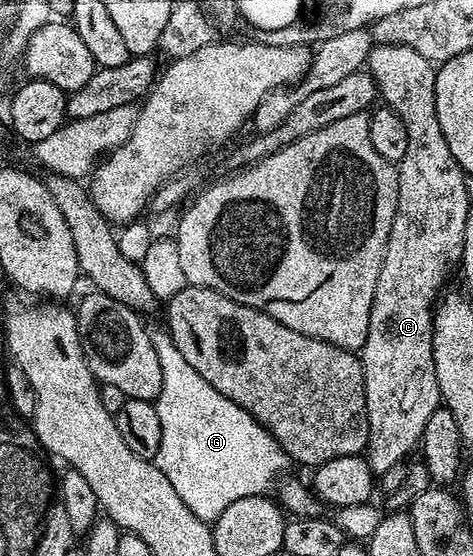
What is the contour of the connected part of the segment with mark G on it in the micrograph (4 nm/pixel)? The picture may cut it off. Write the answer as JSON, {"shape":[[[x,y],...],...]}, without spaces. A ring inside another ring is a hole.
{"shape":[[[171,342],[155,343],[155,354],[159,358],[159,370],[163,370],[163,386],[159,390],[157,399],[157,413],[161,437],[156,463],[173,468],[197,468],[201,476],[193,476],[190,480],[180,481],[179,491],[183,502],[187,502],[187,510],[195,514],[200,520],[212,522],[231,506],[231,502],[239,502],[239,498],[260,496],[268,493],[273,483],[278,483],[277,475],[291,464],[290,458],[279,446],[279,442],[258,422],[247,410],[243,410],[231,398],[219,394],[183,354],[179,354],[179,346]]]}

